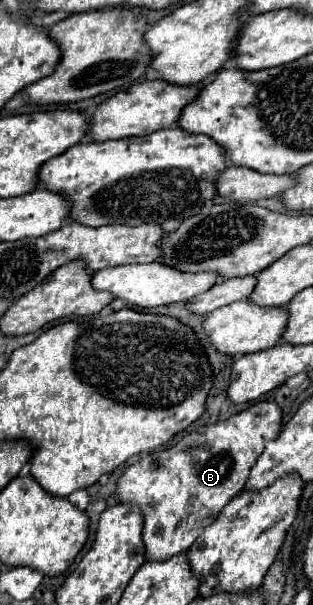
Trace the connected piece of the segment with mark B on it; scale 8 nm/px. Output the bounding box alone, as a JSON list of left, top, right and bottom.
[117,400,283,560]

